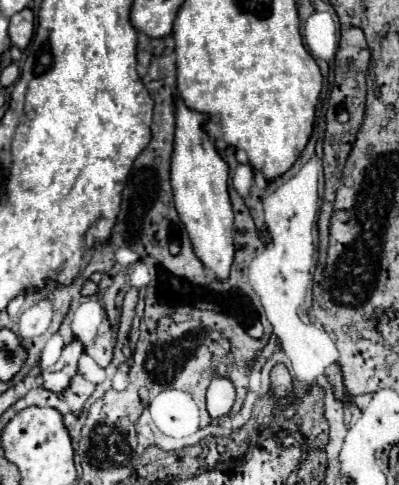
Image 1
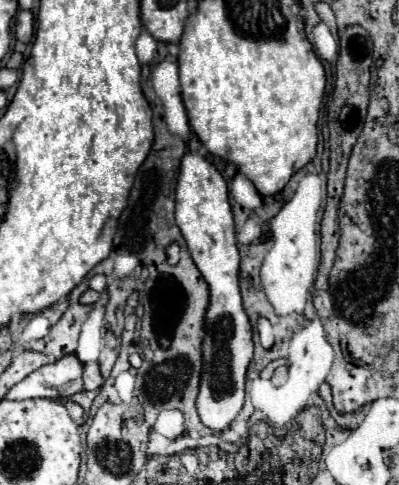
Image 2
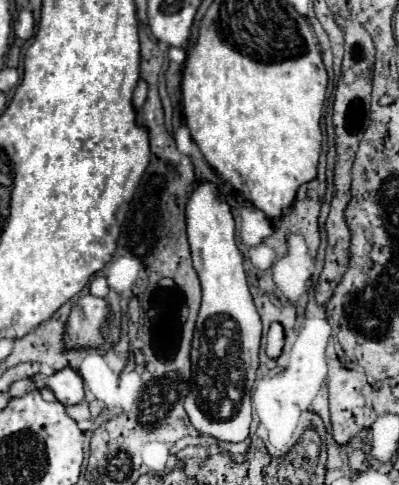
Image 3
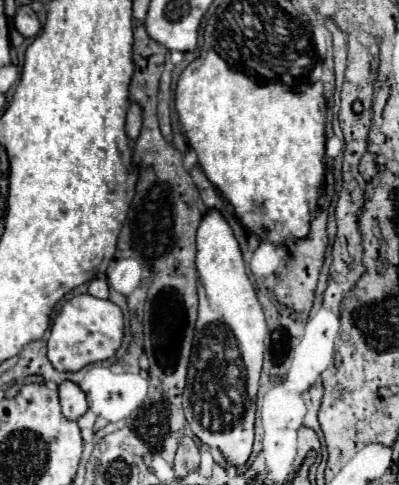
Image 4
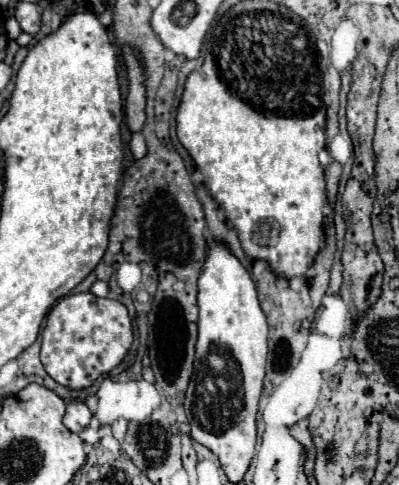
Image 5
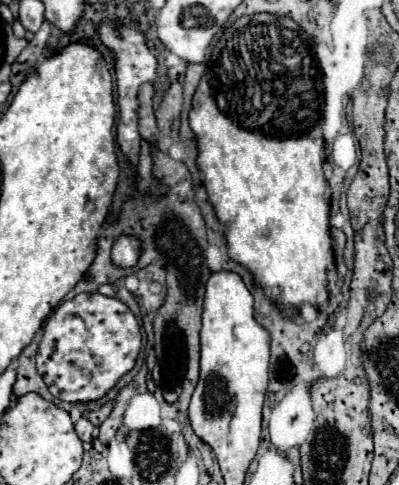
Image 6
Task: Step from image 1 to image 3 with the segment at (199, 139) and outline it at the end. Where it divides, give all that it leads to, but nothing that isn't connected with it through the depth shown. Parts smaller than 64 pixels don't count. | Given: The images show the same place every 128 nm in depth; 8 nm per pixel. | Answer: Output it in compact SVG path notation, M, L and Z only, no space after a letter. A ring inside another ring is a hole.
M198 182L194 186L194 192L186 206L186 230L188 230L194 268L202 284L202 306L196 320L194 342L190 352L192 378L190 378L190 394L184 400L184 408L198 434L212 436L220 442L242 442L250 434L250 422L252 422L250 392L258 370L262 322L248 290L244 258L236 246L236 230L234 230L234 218L230 206L226 204L226 198L218 192L214 184Z

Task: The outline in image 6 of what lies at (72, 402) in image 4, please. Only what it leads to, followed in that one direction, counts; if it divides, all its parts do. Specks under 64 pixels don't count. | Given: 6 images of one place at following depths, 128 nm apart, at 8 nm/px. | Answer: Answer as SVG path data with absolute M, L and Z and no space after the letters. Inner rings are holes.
M86 418L78 420L78 424L76 424L74 428L76 428L78 438L80 438L84 444L90 444L90 442L92 442L92 430L94 430L94 426L92 426Z

